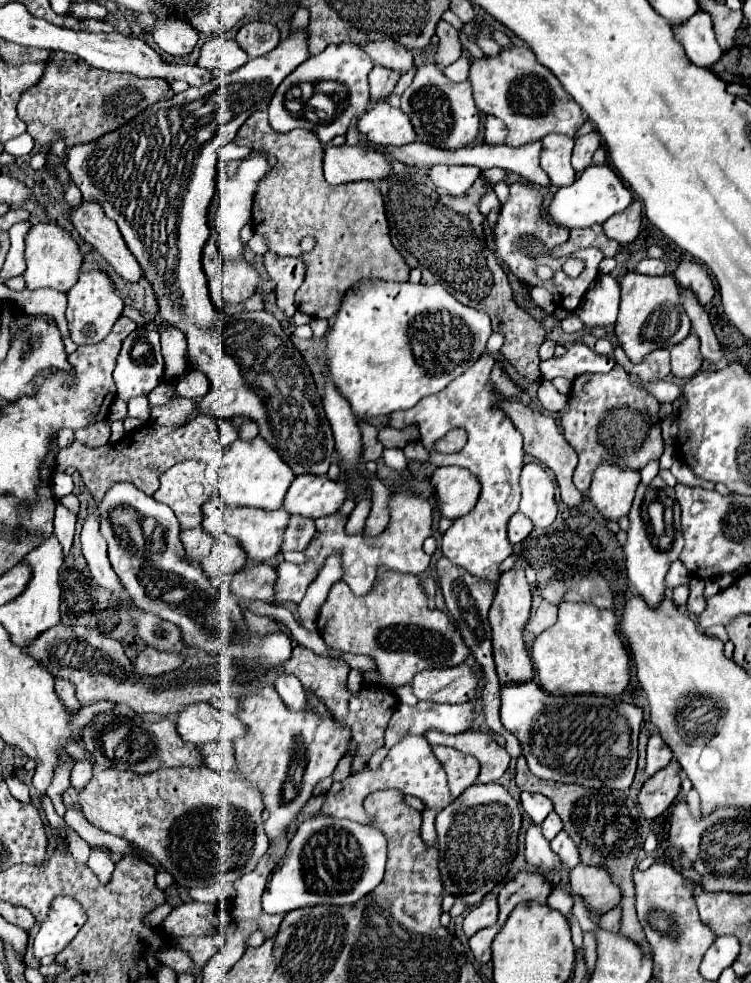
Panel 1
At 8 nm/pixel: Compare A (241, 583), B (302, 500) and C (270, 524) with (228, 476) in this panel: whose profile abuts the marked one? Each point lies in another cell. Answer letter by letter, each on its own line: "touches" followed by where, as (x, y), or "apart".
A: apart
B: touches (287, 490)
C: touches (246, 506)

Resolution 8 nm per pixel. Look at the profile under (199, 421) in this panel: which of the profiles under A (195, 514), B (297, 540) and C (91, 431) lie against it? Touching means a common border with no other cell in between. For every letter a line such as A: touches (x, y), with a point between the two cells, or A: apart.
A: touches (171, 467)
B: apart
C: touches (89, 445)

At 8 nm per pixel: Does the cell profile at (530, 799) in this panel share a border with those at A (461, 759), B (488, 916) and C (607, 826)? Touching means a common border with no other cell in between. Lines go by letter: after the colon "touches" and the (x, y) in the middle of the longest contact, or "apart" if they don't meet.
A: apart
B: apart
C: touches (542, 795)

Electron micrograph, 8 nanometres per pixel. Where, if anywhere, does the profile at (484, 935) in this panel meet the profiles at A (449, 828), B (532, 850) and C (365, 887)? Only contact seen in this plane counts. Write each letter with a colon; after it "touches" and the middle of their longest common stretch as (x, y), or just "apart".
A: apart
B: apart
C: apart

